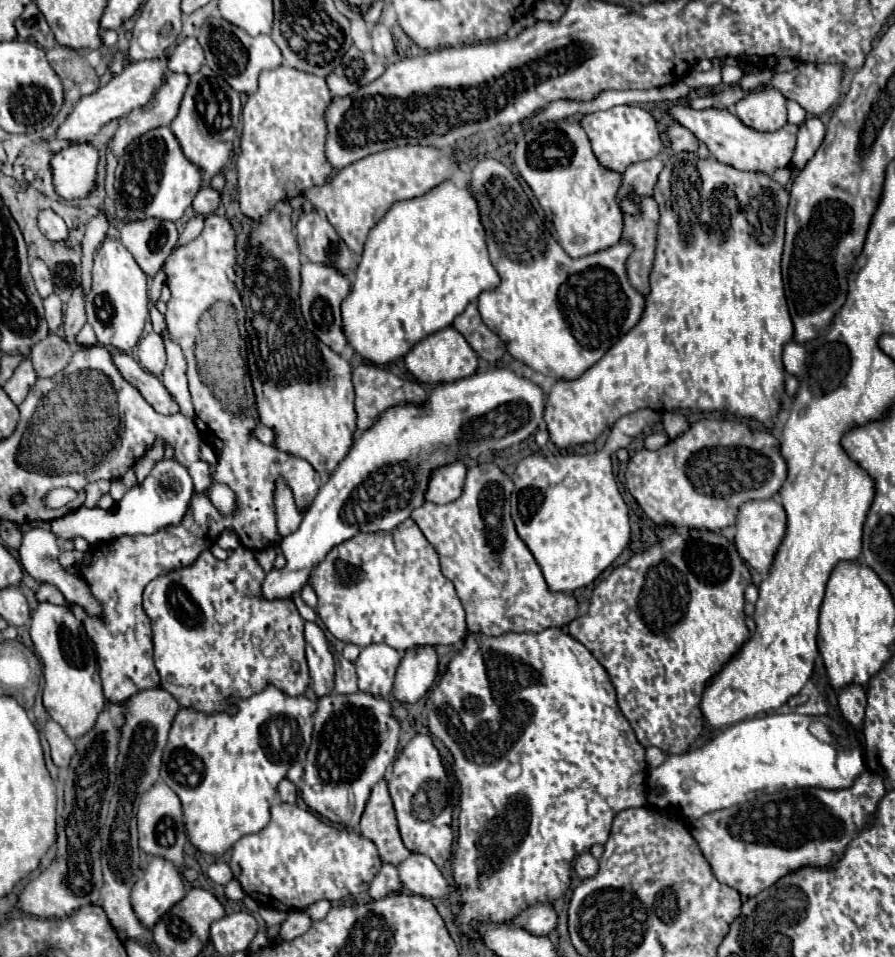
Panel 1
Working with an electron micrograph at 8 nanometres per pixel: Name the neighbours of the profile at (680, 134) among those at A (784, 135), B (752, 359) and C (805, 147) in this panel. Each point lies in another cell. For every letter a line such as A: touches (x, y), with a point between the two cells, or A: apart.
A: touches (690, 131)
B: touches (686, 151)
C: apart

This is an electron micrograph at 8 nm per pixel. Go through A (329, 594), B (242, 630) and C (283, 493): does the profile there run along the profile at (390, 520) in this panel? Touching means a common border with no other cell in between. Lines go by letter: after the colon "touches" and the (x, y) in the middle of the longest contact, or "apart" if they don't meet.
A: touches (353, 536)
B: touches (270, 598)
C: touches (297, 528)

